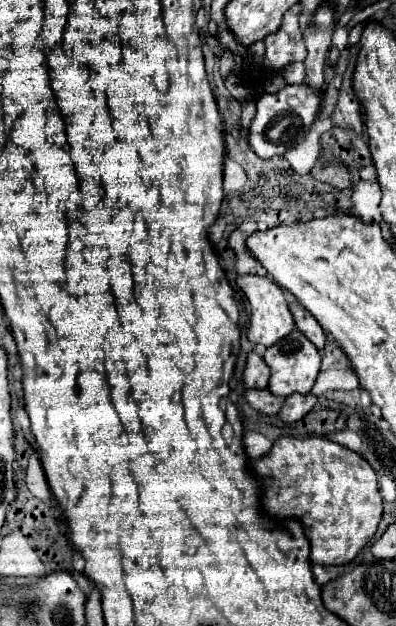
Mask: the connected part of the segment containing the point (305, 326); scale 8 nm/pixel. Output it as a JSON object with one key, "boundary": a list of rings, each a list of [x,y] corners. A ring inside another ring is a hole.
{"boundary":[[[285,292],[285,296],[287,296],[287,302],[289,302],[289,308],[291,308],[291,312],[293,312],[293,318],[295,318],[297,328],[317,346],[317,350],[319,350],[321,356],[323,356],[323,348],[325,348],[325,340],[327,340],[325,330],[323,330],[323,328],[319,326],[319,322],[301,306],[301,302],[297,302],[297,298],[293,298],[293,294]]]}

